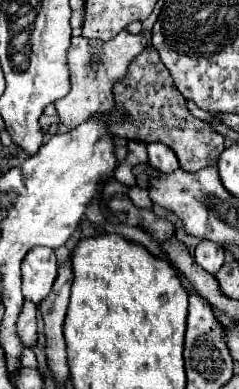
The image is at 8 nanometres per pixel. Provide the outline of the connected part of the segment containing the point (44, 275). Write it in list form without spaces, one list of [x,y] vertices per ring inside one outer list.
[[[32,247],[22,261],[22,293],[36,305],[50,293],[56,279],[56,257],[54,249]]]

